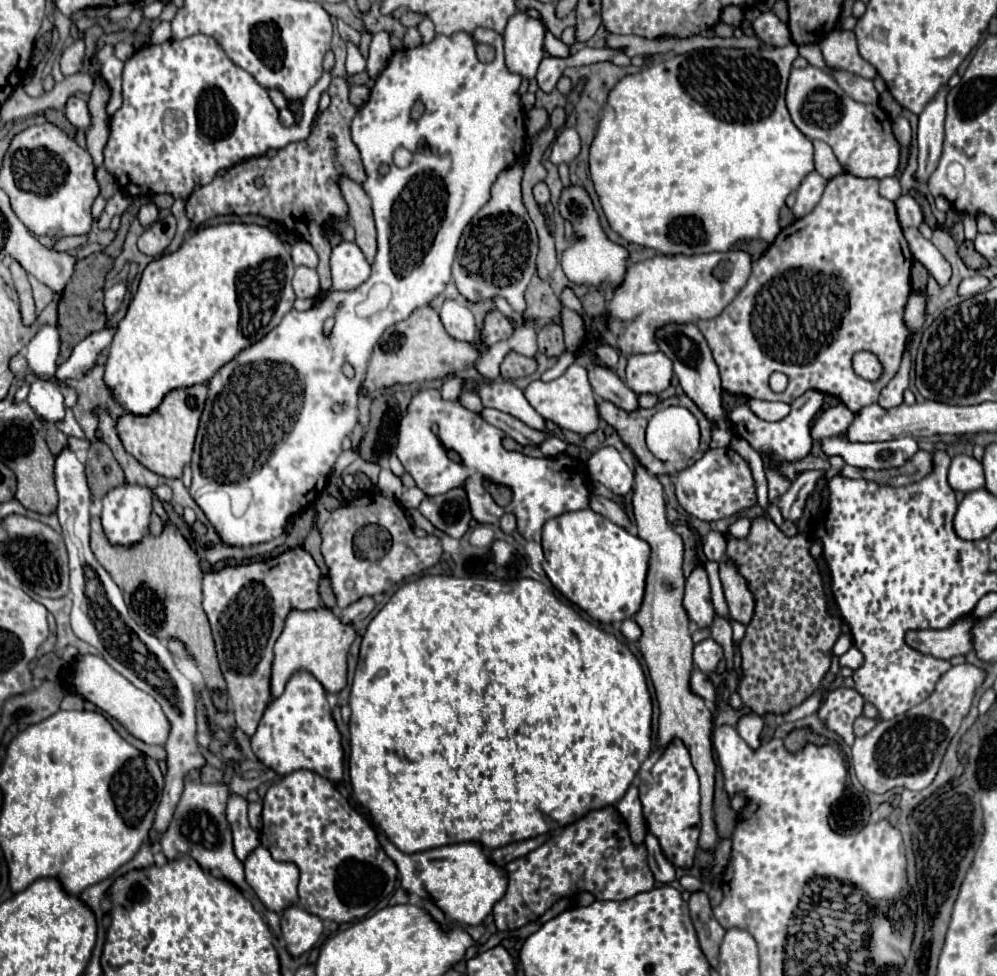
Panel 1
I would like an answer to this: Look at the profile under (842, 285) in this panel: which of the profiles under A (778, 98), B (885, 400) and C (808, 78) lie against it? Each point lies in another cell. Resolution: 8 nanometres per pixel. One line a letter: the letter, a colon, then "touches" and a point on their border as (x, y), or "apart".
A: touches (775, 236)
B: touches (893, 376)
C: touches (862, 177)

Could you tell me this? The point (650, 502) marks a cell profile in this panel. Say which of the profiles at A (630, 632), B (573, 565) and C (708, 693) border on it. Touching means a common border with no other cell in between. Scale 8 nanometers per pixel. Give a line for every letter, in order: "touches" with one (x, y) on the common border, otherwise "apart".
A: touches (639, 627)
B: touches (647, 571)
C: touches (691, 689)

